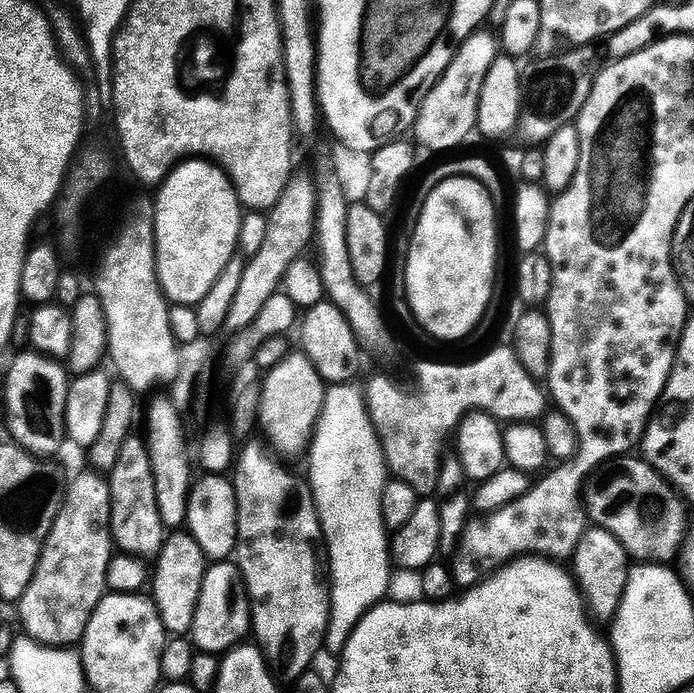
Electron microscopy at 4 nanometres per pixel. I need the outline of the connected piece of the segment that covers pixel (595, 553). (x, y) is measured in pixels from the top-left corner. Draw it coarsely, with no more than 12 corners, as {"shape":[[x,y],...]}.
{"shape":[[592,526],[570,568],[593,621],[608,626],[626,594],[628,551]]}

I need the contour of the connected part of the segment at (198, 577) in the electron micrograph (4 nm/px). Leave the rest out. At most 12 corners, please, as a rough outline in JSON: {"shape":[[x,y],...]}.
{"shape":[[187,530],[155,557],[150,595],[165,630],[191,633],[206,561]]}

